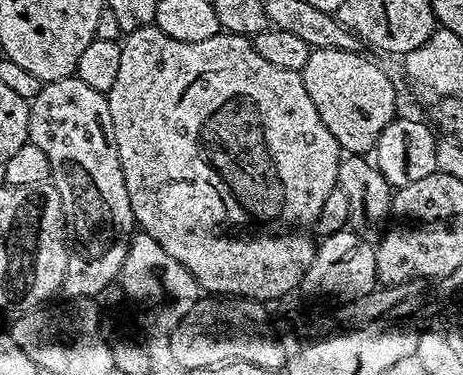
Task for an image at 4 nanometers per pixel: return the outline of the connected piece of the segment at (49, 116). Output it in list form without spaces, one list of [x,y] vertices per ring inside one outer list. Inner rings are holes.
[[[76,75],[42,83],[39,94],[29,106],[28,143],[39,146],[39,150],[47,154],[51,182],[55,190],[59,190],[59,202],[63,202],[69,257],[61,292],[73,296],[69,298],[100,297],[103,290],[118,283],[123,262],[127,258],[129,241],[135,235],[131,198],[127,198],[127,182],[123,178],[123,166],[115,142],[115,130],[111,126],[111,110],[106,93],[91,90],[91,86],[78,80]]]

